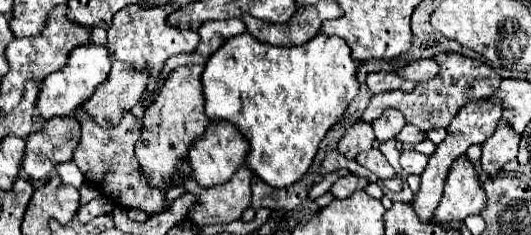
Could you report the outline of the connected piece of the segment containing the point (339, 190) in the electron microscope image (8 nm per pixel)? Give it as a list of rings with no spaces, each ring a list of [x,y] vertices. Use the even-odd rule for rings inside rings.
[[[347,175],[347,177],[339,177],[333,185],[331,185],[331,195],[335,197],[335,199],[345,199],[345,197],[349,197],[351,193],[355,193],[355,191],[359,191],[359,189],[365,189],[365,185],[367,185],[369,181],[367,179],[361,179],[361,177],[357,177],[357,175]]]

